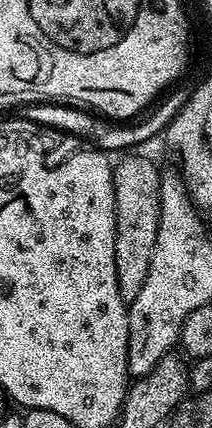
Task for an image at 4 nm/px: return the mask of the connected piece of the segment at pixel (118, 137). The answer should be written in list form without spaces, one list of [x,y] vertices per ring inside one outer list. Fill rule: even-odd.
[[[182,86],[180,88],[175,87],[144,119],[145,122],[140,122],[138,124],[131,123],[129,126],[124,124],[116,124],[108,128],[104,123],[103,119],[99,117],[90,115],[81,109],[69,106],[69,105],[59,105],[52,102],[39,102],[36,104],[23,105],[18,114],[23,121],[27,123],[42,124],[46,127],[52,127],[60,129],[63,133],[79,136],[82,139],[91,141],[95,144],[95,147],[101,149],[105,152],[113,152],[112,150],[124,150],[132,146],[136,146],[152,136],[158,135],[165,129],[166,125],[174,119],[175,114],[177,114],[183,105],[186,104],[188,98],[193,92],[193,87]]]

